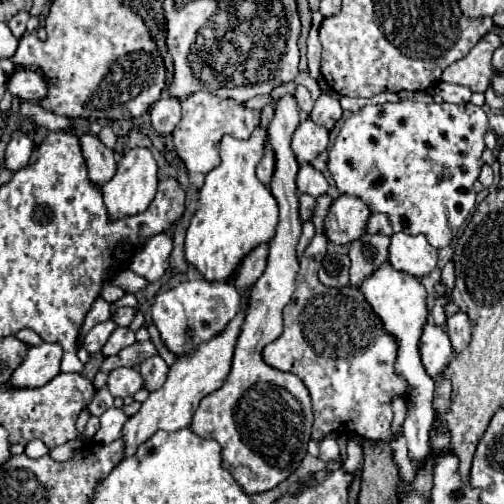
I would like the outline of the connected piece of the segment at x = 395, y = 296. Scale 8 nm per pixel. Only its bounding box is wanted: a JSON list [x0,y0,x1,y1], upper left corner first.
[361,264,435,464]

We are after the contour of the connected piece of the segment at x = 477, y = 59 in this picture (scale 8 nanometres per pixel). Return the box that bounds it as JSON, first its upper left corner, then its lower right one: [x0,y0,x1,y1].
[441,32,501,92]

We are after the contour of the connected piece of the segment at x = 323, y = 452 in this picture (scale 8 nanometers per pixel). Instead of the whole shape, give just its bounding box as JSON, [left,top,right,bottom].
[319,436,339,462]

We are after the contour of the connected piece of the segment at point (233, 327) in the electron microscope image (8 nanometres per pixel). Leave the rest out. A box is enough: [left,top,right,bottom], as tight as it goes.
[123,296,247,458]

